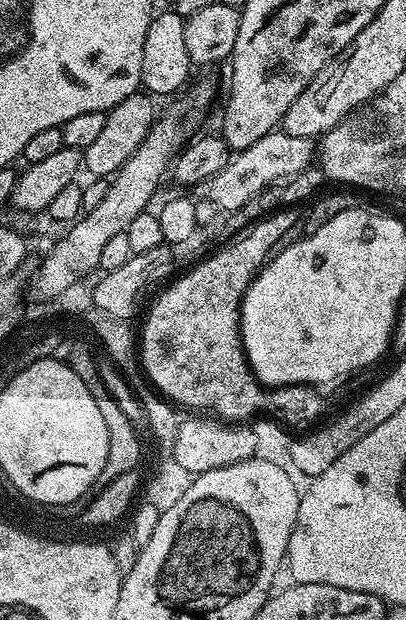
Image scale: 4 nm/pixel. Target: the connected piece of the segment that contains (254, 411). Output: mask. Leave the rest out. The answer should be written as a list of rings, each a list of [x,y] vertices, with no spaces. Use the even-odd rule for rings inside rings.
[[[232,244],[232,249],[228,249],[228,253],[222,253],[217,248],[211,257],[198,262],[189,273],[178,277],[165,284],[151,298],[152,306],[150,301],[147,306],[148,314],[146,309],[142,317],[142,328],[138,333],[139,364],[144,364],[149,379],[169,398],[164,397],[169,402],[177,401],[178,404],[192,409],[188,411],[203,411],[228,423],[247,422],[249,419],[267,415],[292,431],[295,431],[294,429],[311,431],[321,424],[325,416],[324,397],[317,386],[265,387],[257,381],[252,368],[248,365],[244,342],[240,339],[240,306],[244,304],[244,295],[248,292],[244,281],[252,284],[252,280],[240,277],[240,245]]]

